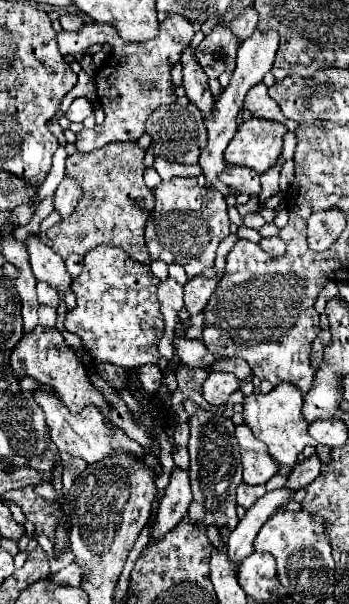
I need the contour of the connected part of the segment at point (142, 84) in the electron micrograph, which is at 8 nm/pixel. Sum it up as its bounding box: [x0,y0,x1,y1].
[76,16,194,152]

